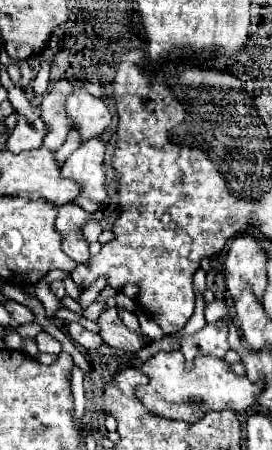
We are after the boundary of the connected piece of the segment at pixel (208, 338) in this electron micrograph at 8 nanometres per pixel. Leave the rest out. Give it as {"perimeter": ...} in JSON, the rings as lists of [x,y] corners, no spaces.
{"perimeter":[[[219,319],[215,323],[207,323],[201,331],[193,335],[179,335],[179,349],[191,361],[197,355],[217,355],[225,357],[229,351],[227,343],[227,321]]]}

